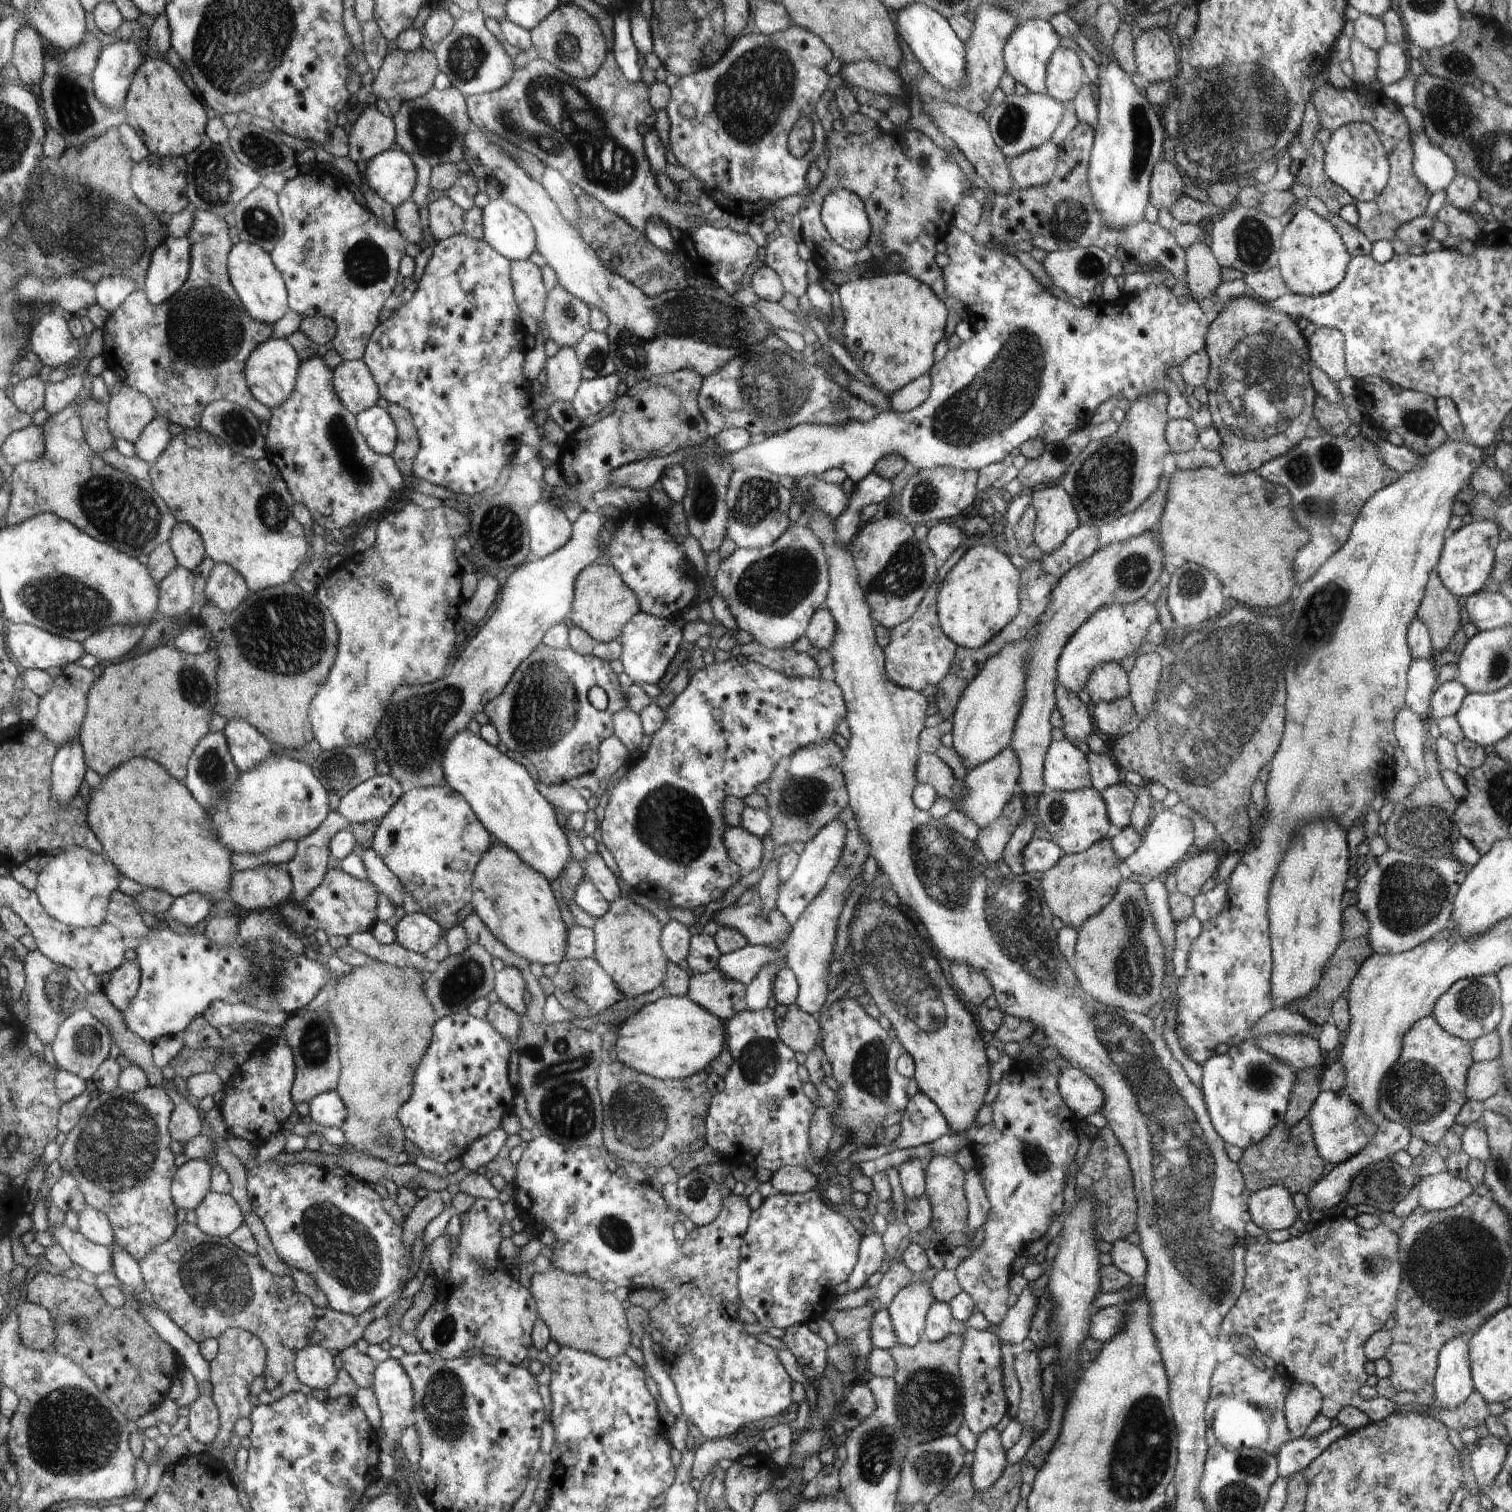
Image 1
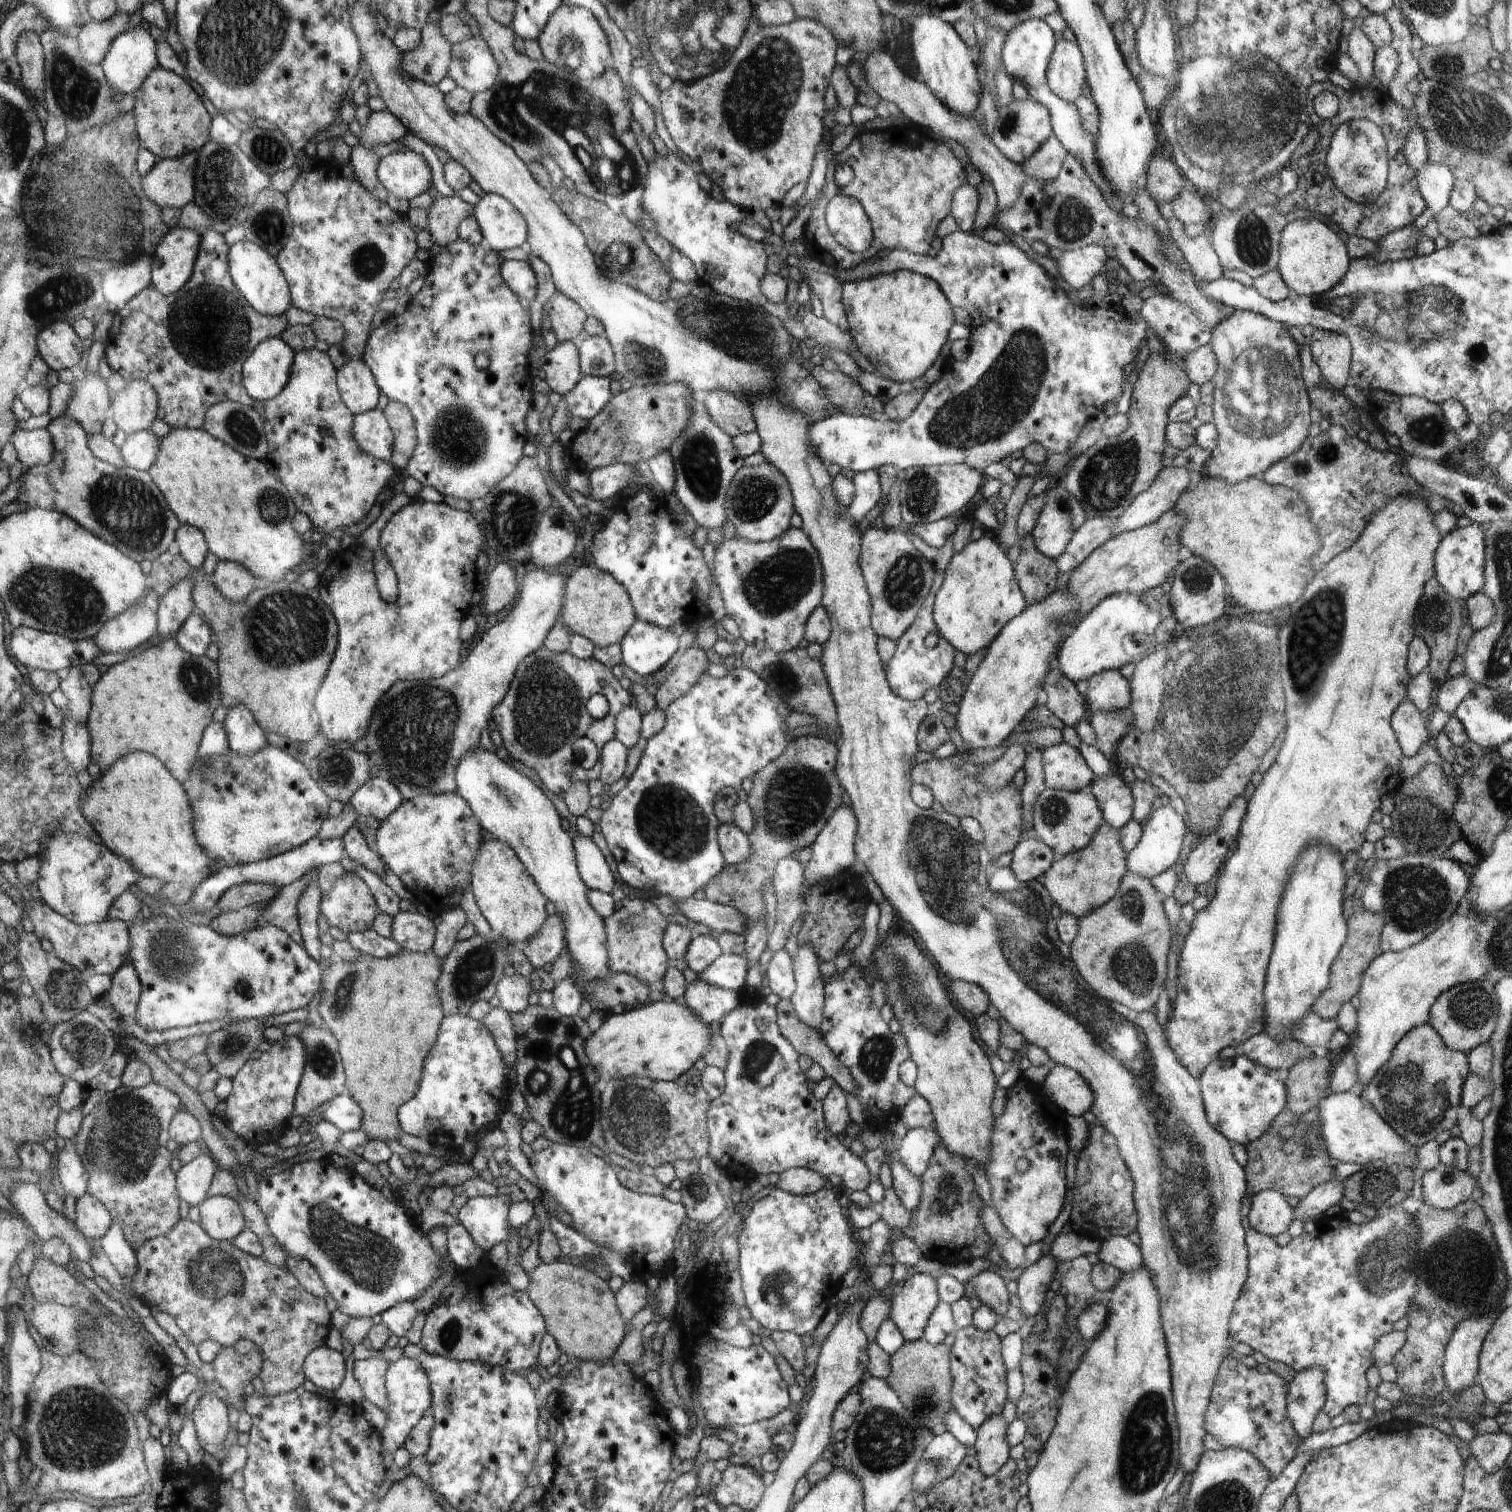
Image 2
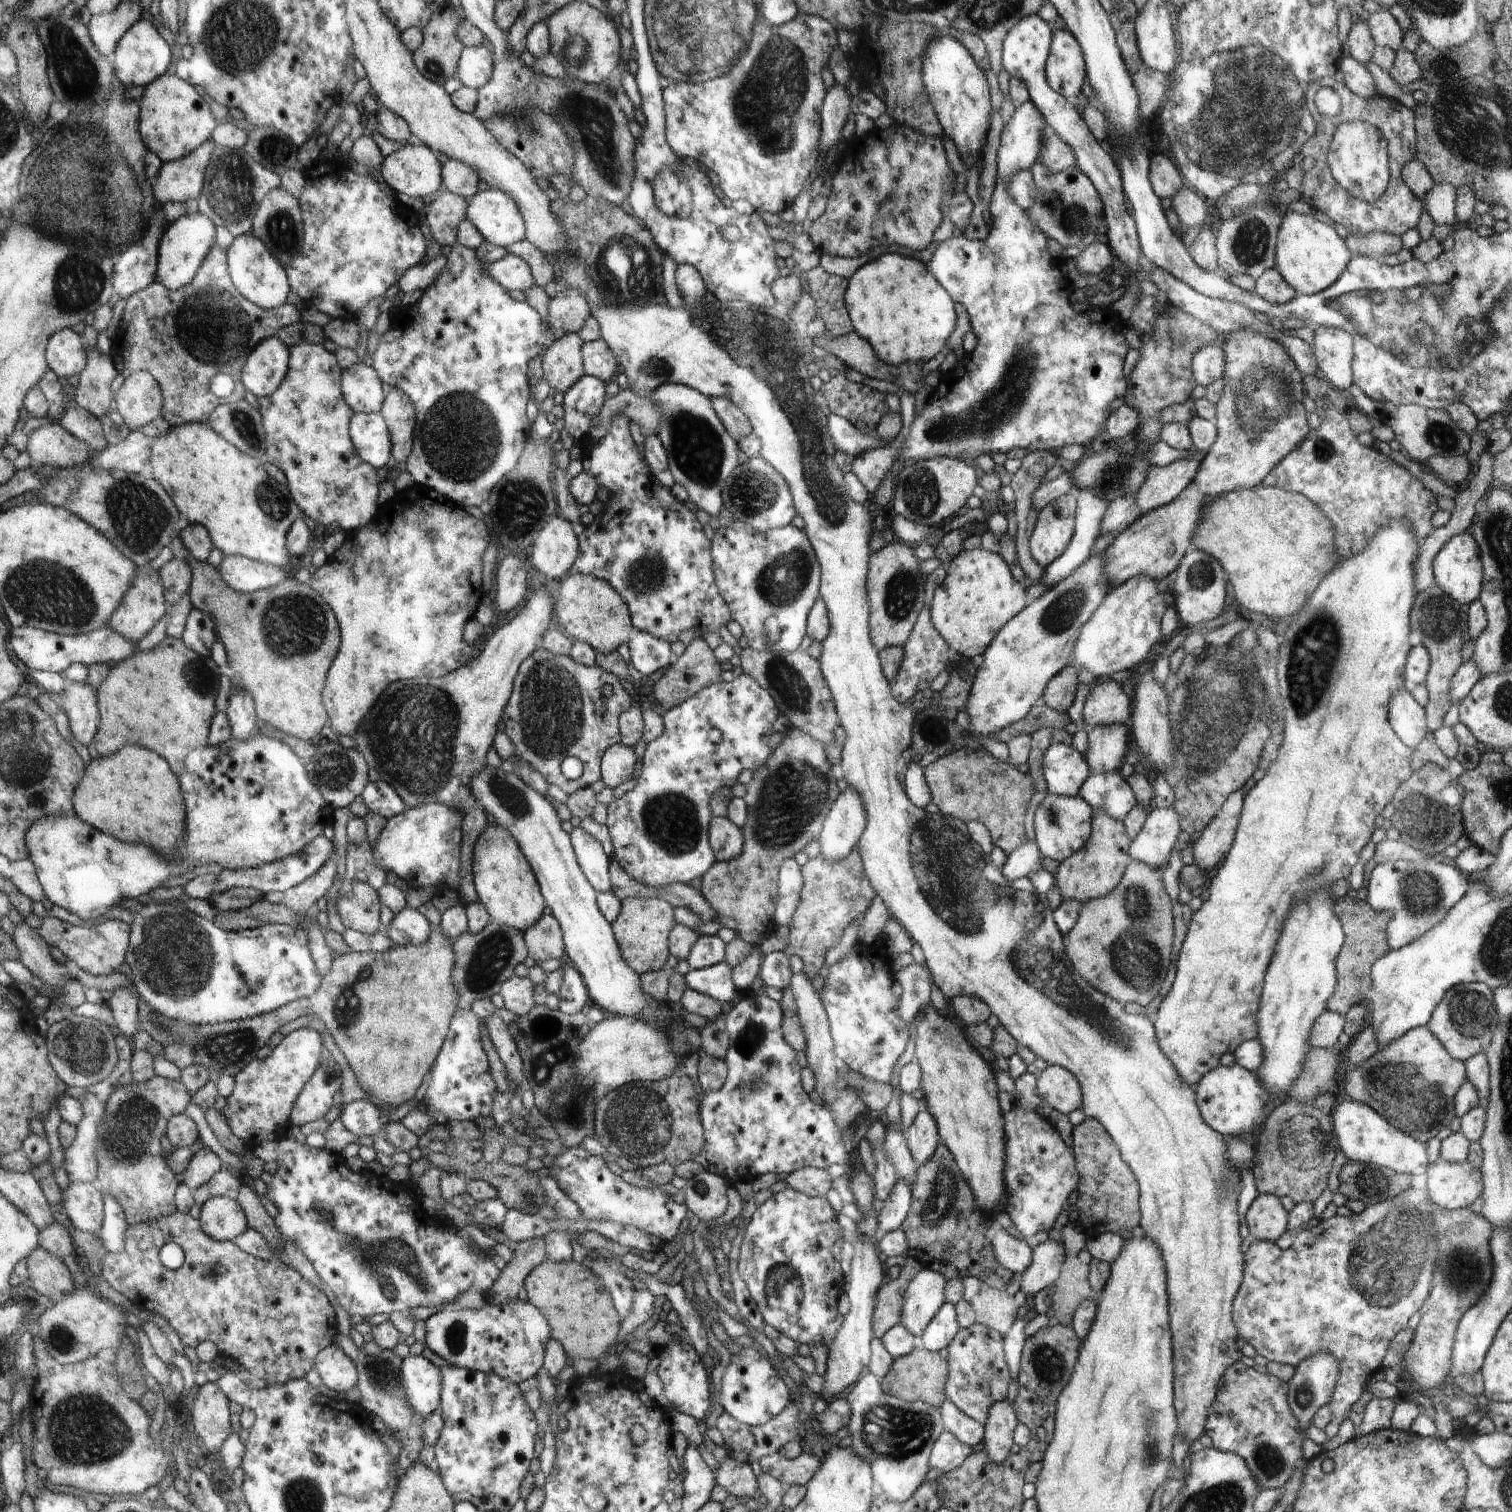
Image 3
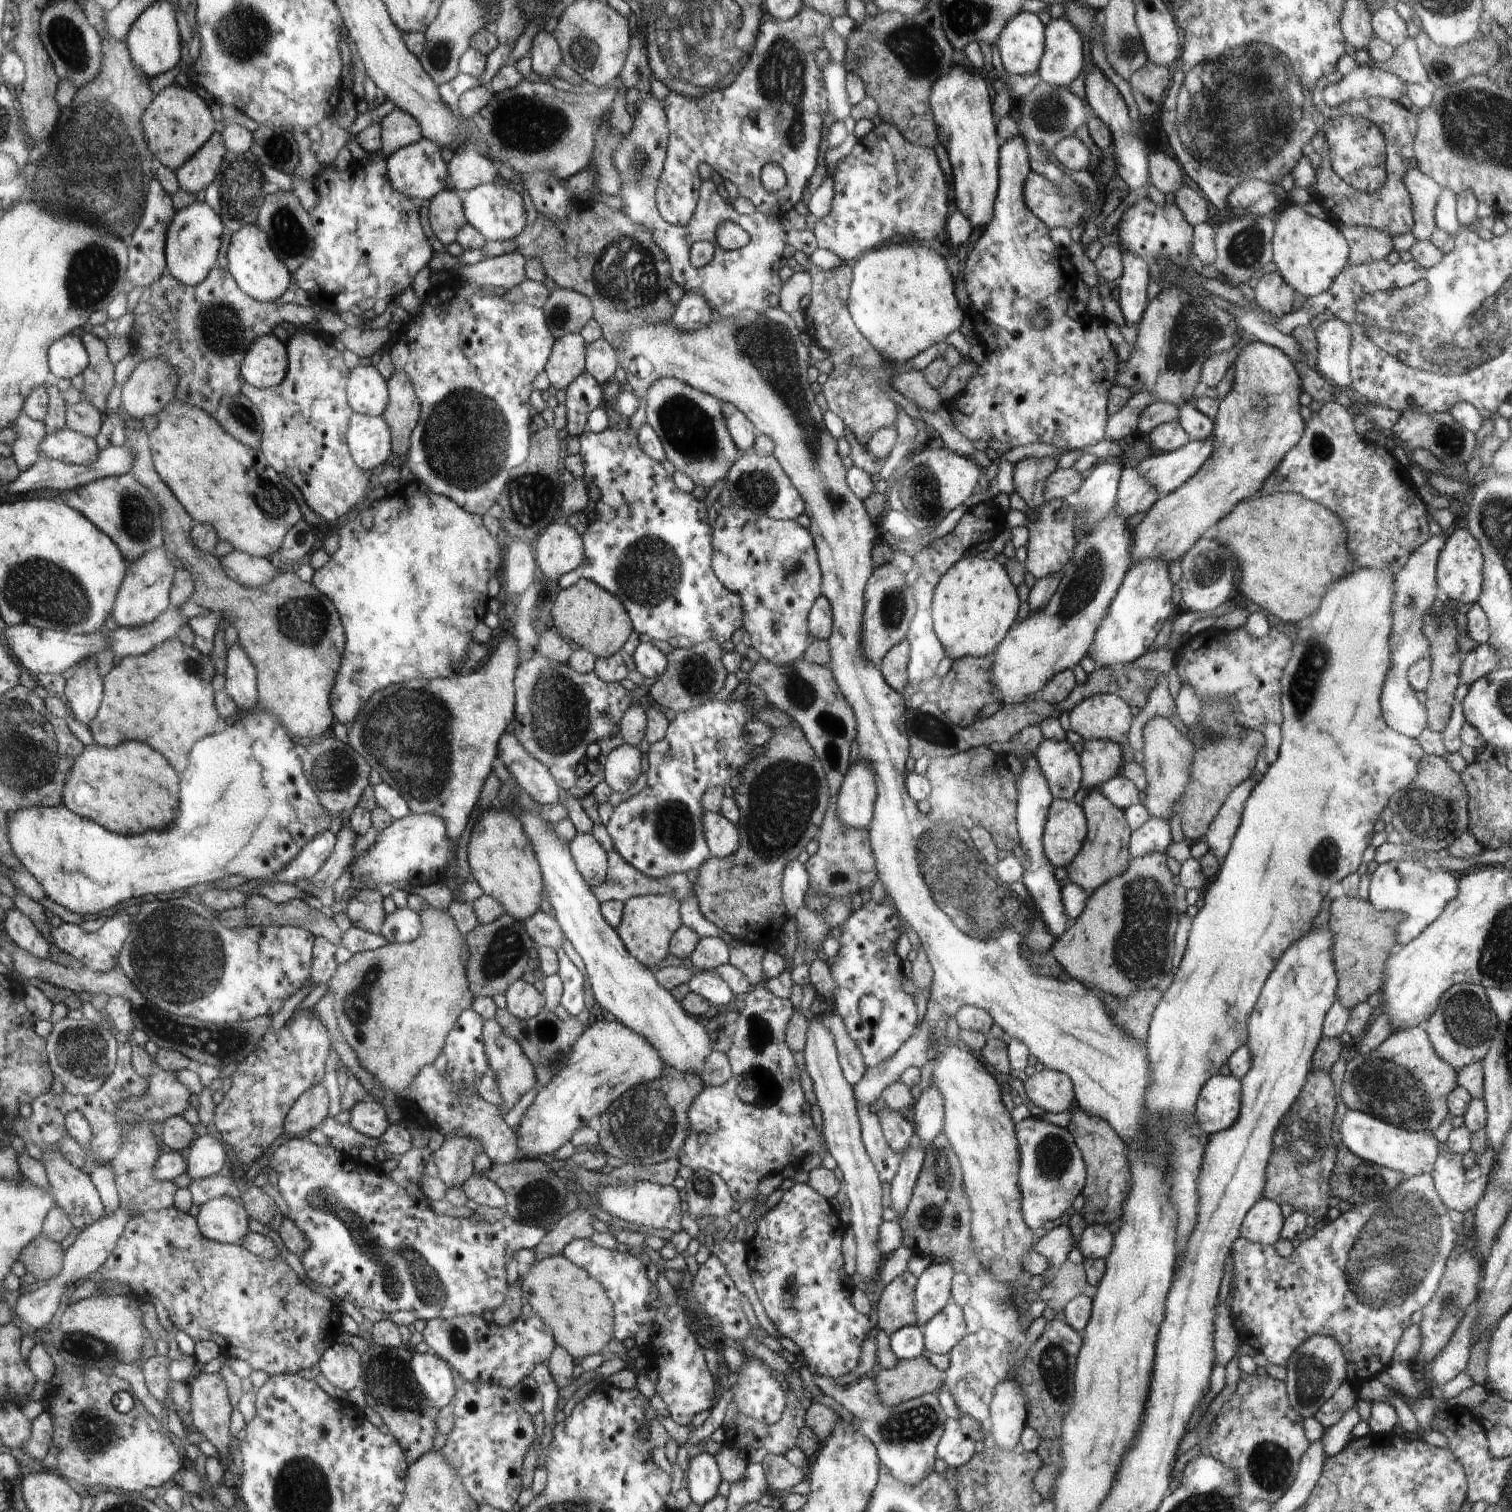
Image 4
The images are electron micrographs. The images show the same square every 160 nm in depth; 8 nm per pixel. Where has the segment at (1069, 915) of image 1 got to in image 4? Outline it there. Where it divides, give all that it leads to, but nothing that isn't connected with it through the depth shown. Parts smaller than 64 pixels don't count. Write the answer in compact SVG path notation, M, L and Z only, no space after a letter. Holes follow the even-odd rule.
M1100 789L1088 793L1081 807L1089 820L1090 834L1080 854L1066 869L1070 883L1076 883L1091 893L1104 886L1113 876L1122 875L1128 870L1128 838L1132 838L1132 829L1126 820L1125 811L1118 808Z

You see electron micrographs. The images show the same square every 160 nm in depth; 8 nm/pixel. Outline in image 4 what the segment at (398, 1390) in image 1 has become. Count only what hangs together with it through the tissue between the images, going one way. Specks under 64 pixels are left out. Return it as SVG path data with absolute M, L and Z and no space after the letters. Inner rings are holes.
M432 1352L413 1353L413 1373L428 1400L438 1409L452 1403L457 1392L452 1372L442 1357Z

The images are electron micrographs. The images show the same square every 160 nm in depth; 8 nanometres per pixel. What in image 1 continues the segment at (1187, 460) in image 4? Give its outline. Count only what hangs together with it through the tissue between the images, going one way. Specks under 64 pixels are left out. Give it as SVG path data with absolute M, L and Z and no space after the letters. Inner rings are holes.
M1164 472L1158 490L1144 504L1140 504L1136 510L1124 514L1118 520L1104 523L1098 529L1097 535L1100 548L1104 548L1108 544L1126 542L1126 540L1133 536L1140 536L1140 534L1152 530L1152 526L1160 520L1164 510L1170 476L1169 472Z

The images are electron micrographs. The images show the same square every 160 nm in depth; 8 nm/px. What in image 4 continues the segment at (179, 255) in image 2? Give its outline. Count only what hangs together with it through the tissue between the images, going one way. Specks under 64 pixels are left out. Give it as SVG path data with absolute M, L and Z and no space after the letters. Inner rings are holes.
M196 201L181 209L172 223L167 242L169 272L188 286L198 286L205 283L209 279L210 273L218 267L218 256L222 252L224 234L226 233L225 220L218 214L217 210L214 210L214 207L208 201Z

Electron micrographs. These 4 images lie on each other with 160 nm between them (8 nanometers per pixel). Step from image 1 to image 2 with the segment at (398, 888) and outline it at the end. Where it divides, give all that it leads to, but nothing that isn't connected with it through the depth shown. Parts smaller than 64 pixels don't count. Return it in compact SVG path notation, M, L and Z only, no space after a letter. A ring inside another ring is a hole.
M355 826L350 827L350 830L346 831L342 840L346 856L356 860L360 866L374 872L381 878L386 876L388 872L386 863L368 846L364 835L358 828Z

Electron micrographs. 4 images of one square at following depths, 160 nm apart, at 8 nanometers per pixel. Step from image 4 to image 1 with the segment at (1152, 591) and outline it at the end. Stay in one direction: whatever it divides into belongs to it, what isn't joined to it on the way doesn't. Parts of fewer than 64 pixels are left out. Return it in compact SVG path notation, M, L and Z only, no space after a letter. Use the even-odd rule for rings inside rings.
M1138 600L1138 604L1126 604L1126 606L1114 606L1102 608L1095 613L1076 632L1065 650L1062 651L1060 662L1057 664L1057 685L1064 686L1072 693L1078 693L1084 689L1090 674L1096 670L1096 666L1103 663L1120 663L1125 656L1136 653L1136 650L1148 639L1149 628L1156 620L1154 608L1144 608L1146 600Z

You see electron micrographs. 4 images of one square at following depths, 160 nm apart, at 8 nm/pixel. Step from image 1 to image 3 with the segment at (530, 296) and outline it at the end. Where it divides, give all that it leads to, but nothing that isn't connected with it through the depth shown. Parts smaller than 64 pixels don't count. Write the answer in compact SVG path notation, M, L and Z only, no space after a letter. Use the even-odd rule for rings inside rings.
M512 253L488 264L488 272L508 292L512 292L512 290L524 292L534 284L528 263Z

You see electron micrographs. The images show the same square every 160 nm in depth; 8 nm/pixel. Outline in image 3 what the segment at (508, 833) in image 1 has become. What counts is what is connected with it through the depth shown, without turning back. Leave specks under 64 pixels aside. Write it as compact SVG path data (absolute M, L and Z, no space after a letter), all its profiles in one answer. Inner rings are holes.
M485 764L471 778L472 801L482 805L490 823L507 828L525 853L542 887L546 906L558 921L563 932L564 958L572 963L586 985L590 1001L607 1015L640 1017L646 1022L670 1024L676 1040L676 1050L686 1058L702 1046L699 1029L679 1018L669 1000L656 1000L641 985L641 975L630 968L621 955L620 945L613 927L606 920L597 903L598 892L590 884L585 871L574 856L570 837L560 826L554 807L530 788L516 772L506 773Z

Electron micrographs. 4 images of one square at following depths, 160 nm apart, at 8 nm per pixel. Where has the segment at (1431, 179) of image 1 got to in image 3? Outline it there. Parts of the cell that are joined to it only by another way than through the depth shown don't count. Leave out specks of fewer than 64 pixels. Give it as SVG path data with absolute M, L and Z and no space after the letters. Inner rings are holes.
M1447 181L1435 183L1424 198L1424 208L1436 225L1453 226L1457 220L1455 211L1457 190Z

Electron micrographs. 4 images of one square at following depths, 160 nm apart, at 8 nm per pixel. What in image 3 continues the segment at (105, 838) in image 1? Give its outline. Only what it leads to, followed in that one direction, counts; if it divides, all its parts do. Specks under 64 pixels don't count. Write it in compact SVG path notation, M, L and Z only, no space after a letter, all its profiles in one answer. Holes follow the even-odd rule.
M130 746L118 752L118 756L100 756L92 762L92 768L88 766L85 778L77 788L74 802L78 815L86 822L94 824L96 828L110 832L118 836L124 842L150 842L156 848L164 852L176 852L186 844L186 798L182 792L180 778L172 772L168 760L164 760L160 754L144 748L144 746Z

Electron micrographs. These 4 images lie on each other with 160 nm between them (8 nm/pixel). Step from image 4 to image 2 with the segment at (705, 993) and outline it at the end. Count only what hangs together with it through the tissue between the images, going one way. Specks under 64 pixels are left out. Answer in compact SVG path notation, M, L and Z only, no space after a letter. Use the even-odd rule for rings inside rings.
M722 953L697 978L724 990L738 993L748 983L748 970L746 956Z

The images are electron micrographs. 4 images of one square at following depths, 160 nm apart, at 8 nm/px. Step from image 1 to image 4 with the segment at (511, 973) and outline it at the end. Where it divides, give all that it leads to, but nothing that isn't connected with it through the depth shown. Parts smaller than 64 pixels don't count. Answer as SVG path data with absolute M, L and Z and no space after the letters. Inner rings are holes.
M523 978L511 984L505 996L506 1010L520 1020L534 1018L543 1008L543 995Z

